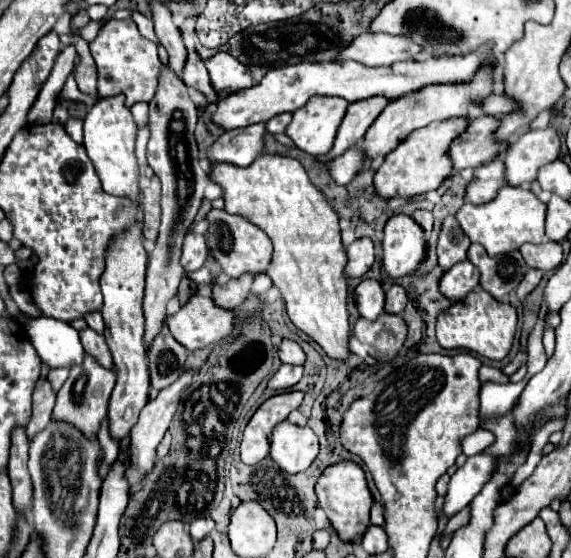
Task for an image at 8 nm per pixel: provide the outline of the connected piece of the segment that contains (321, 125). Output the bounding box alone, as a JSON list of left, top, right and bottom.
[285,96,347,156]

